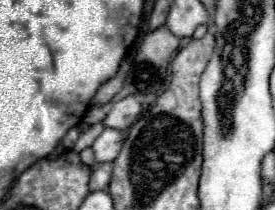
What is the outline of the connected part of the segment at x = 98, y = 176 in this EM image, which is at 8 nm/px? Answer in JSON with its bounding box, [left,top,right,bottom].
[89,162,113,192]

